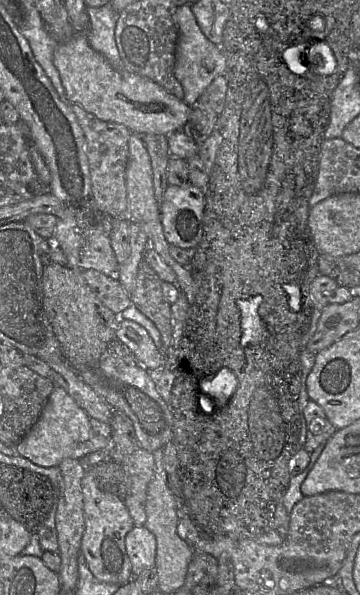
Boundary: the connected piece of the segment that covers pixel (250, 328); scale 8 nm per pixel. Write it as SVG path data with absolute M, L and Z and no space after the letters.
M249 295L236 302L241 320L241 344L246 347L256 344L268 337L267 329L258 314L258 306L262 302L261 295Z

